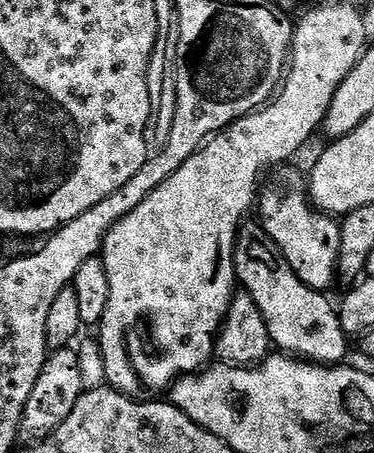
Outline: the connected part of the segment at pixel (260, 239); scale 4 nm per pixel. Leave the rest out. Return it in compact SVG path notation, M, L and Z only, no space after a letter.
M247 224L238 234L238 242L234 245L234 276L237 284L245 292L252 295L256 307L260 309L260 315L264 315L268 335L275 346L278 345L283 354L293 355L298 359L305 359L307 362L315 365L325 365L327 367L337 366L345 362L346 358L346 341L348 334L342 330L342 324L338 318L337 308L332 304L329 305L323 294L315 292L304 283L290 270L290 264L282 258L282 254L277 245L262 232L257 224Z

